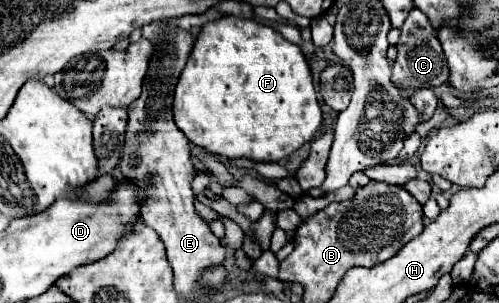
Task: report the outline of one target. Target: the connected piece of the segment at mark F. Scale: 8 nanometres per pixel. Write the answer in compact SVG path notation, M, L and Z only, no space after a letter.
M221 17L217 21L209 21L201 27L199 35L197 35L197 41L191 49L191 55L187 59L187 65L177 81L177 87L175 87L175 101L173 101L173 117L175 117L175 125L185 133L185 137L193 143L193 145L199 145L203 147L205 151L213 153L213 155L219 155L219 157L227 157L227 159L251 159L251 161L263 161L263 163L273 163L273 161L279 161L283 157L289 157L293 151L297 151L303 143L311 141L317 131L323 127L323 113L321 113L321 107L319 107L319 101L317 101L317 95L315 95L315 89L313 89L313 77L311 77L311 69L305 61L305 55L301 51L299 45L295 43L289 43L279 31L275 31L273 27L269 25L261 25L253 19L237 19L237 17Z

